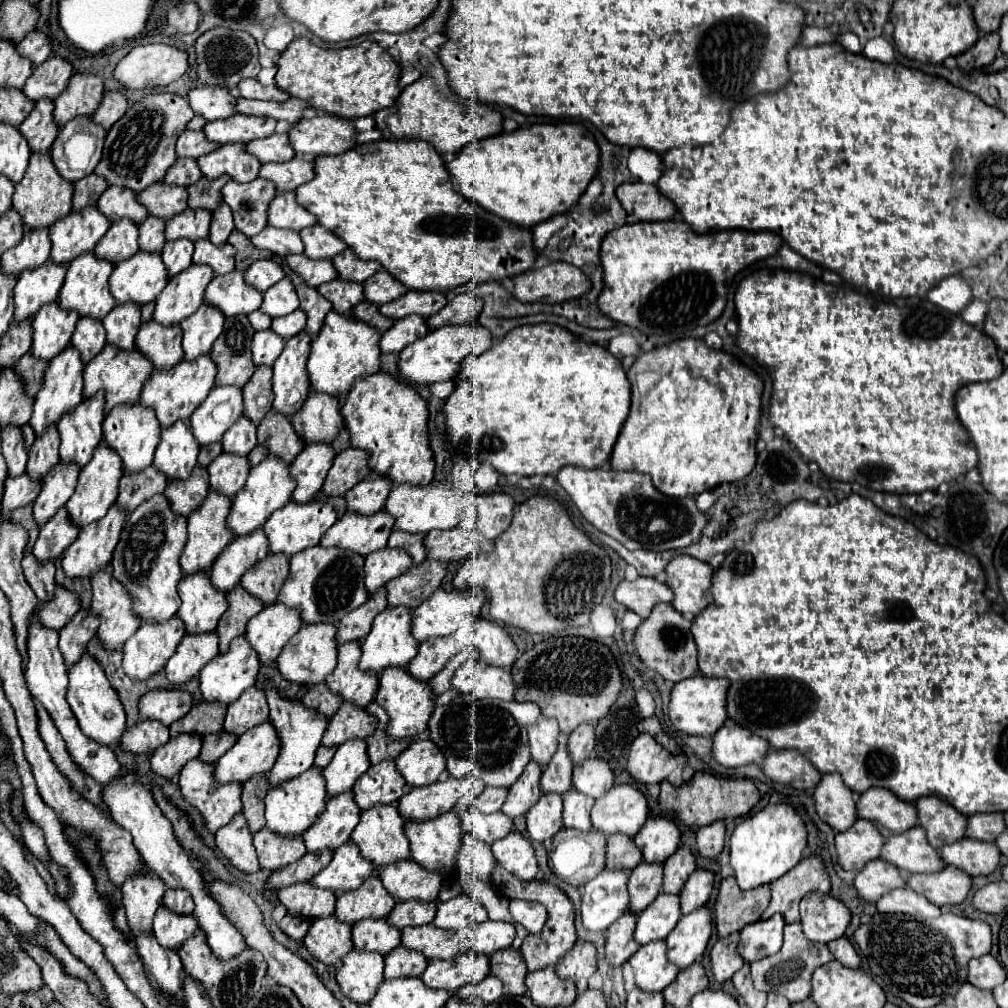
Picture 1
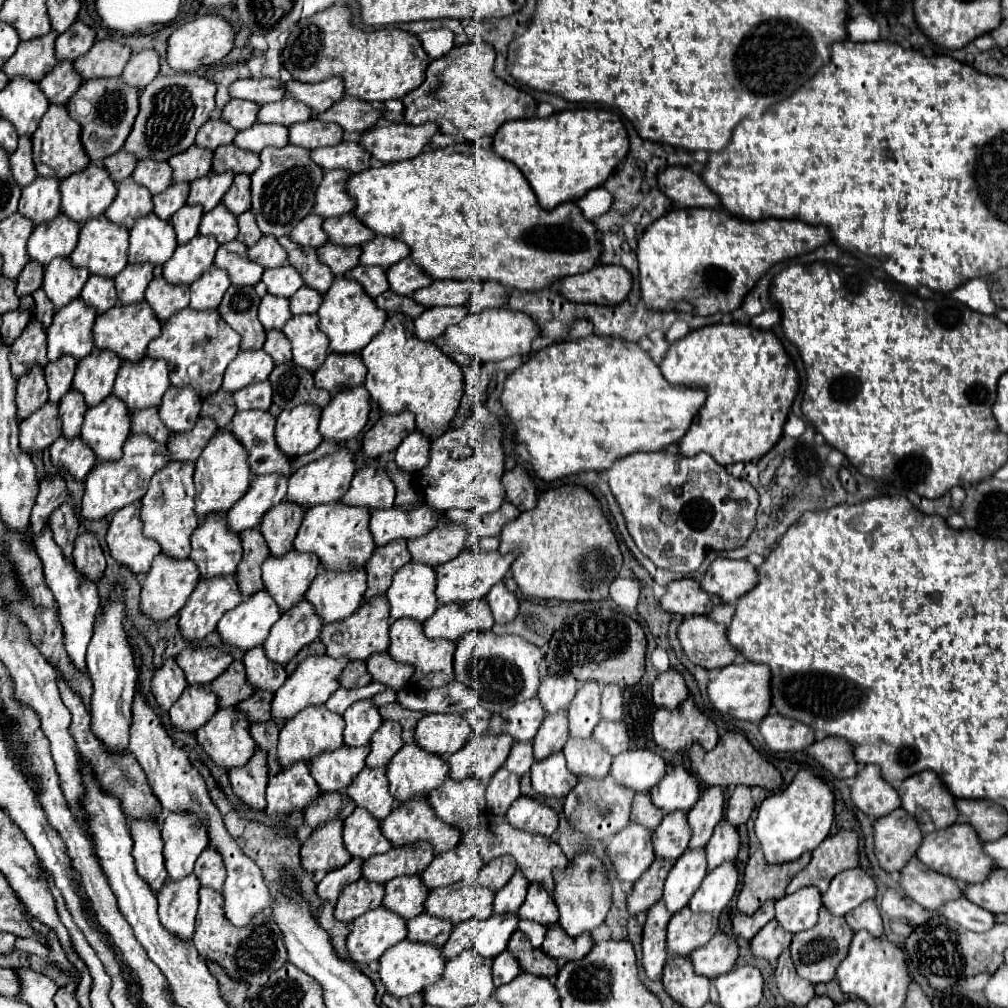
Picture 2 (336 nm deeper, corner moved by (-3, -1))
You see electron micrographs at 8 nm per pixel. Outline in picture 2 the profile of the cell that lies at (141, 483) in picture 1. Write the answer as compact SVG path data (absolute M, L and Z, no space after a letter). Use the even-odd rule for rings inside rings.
M148 407L132 413L132 433L148 433L152 439L166 443L170 431L158 415L158 407Z

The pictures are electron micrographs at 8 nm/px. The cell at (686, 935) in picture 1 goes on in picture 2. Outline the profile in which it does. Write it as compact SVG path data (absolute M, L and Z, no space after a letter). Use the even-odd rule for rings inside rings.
M726 861L714 871L708 871L702 885L690 899L692 911L706 911L714 917L728 905L738 885L738 867L736 861Z

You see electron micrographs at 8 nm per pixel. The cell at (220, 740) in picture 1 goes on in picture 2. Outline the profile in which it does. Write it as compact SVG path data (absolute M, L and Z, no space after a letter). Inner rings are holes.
M256 691L250 699L244 699L242 703L238 703L238 709L250 717L250 723L268 721L272 719L272 713L270 713L272 699L274 699L272 691Z

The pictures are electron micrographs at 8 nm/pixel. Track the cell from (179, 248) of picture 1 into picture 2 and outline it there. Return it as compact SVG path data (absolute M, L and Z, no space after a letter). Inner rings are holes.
M184 205L172 215L172 223L178 235L178 243L188 243L192 237L198 235L200 219L202 219L204 209L200 205Z

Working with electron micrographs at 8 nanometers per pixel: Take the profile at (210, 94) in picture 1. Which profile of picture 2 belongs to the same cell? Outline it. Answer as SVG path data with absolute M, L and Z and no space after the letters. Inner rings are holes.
M258 77L258 79L238 79L230 85L232 97L250 99L256 103L272 103L280 101L286 95L286 87L280 79Z

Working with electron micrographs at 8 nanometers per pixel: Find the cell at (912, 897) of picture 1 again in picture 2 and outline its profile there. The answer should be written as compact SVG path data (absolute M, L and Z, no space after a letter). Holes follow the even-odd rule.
M966 897L948 901L942 909L942 915L970 931L990 931L996 925L996 915L970 903Z

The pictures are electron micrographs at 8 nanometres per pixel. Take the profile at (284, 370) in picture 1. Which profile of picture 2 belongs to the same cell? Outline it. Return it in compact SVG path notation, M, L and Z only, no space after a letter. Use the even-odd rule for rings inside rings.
M292 315L282 331L292 343L294 363L314 373L328 355L328 339L318 329L318 315Z

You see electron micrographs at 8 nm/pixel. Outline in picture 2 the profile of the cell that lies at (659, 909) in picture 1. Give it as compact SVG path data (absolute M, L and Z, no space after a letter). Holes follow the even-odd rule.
M686 849L680 859L674 863L666 885L664 885L664 903L668 911L676 913L688 905L690 897L700 887L706 869L706 851L704 849Z

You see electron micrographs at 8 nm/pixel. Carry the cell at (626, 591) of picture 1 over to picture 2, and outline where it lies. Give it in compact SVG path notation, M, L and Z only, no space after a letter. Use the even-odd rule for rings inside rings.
M678 579L666 587L666 595L660 597L660 605L668 613L690 617L710 613L720 605L720 597L702 591L700 583L694 579Z

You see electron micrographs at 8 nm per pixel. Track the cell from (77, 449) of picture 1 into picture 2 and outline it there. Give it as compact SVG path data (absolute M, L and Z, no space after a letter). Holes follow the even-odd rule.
M94 349L90 355L78 361L72 387L78 389L92 407L92 403L100 403L106 395L112 393L120 363L122 359L114 351Z

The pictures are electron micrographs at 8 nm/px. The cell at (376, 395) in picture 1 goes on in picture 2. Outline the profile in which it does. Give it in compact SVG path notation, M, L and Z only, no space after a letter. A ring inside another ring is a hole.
M390 315L384 329L360 351L368 375L364 387L370 397L380 405L382 413L412 411L416 415L418 431L436 439L442 435L442 427L448 427L454 417L460 397L464 393L462 369L444 355L438 345L422 341L414 333L414 321L406 315Z

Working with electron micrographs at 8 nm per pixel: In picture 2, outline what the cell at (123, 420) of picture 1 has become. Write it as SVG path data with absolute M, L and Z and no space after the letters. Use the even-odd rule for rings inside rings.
M146 355L136 363L122 361L114 383L114 395L128 405L130 413L134 413L138 409L158 407L168 387L166 361Z

